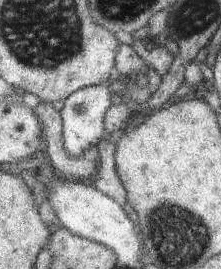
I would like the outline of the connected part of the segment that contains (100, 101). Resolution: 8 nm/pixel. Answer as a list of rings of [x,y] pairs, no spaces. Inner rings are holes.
[[[110,82],[94,85],[74,92],[64,101],[64,107],[59,113],[59,119],[64,125],[64,141],[66,141],[66,151],[70,157],[80,157],[90,147],[99,145],[104,137],[107,137],[106,113],[119,99],[120,95],[110,90]]]

